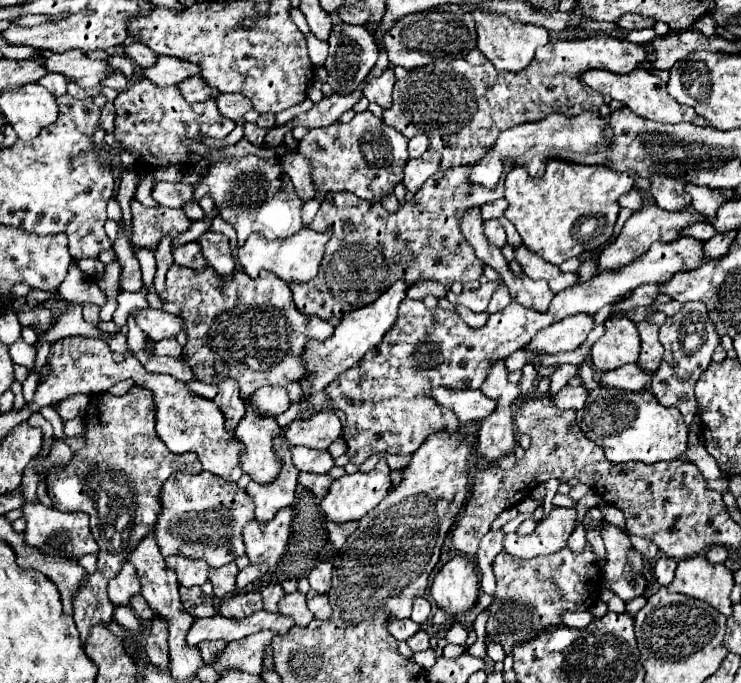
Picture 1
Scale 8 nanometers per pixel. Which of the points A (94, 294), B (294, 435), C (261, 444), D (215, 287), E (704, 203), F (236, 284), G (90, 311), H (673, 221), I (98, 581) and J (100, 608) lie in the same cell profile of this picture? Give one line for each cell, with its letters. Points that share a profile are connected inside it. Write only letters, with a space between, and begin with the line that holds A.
A
B
C
D F
E
G
H
I J

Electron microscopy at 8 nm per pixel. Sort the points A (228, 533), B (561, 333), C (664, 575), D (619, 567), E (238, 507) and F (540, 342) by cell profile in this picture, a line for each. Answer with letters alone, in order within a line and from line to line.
A E
B F
C
D

